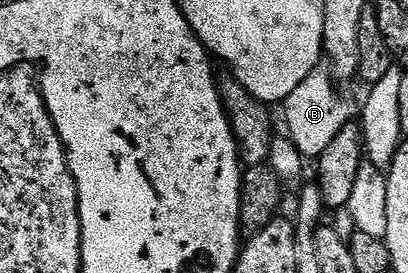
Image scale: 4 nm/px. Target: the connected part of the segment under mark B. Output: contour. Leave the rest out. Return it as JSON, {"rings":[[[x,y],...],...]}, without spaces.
{"rings":[[[318,67],[283,103],[285,109],[285,125],[287,136],[295,143],[295,147],[300,151],[302,158],[316,159],[323,151],[327,151],[331,139],[354,120],[353,105],[347,98],[341,97],[338,82],[328,68]]]}

